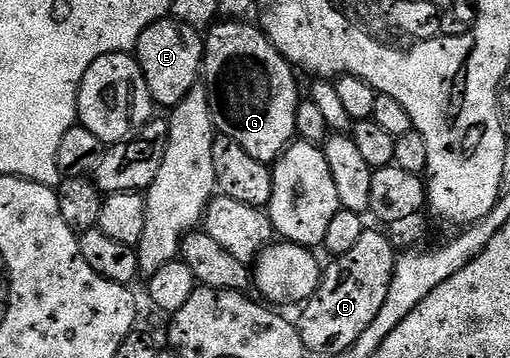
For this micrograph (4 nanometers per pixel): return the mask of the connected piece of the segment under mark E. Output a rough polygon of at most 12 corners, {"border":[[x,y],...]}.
{"border":[[167,16],[136,47],[155,107],[199,85],[204,38]]}

